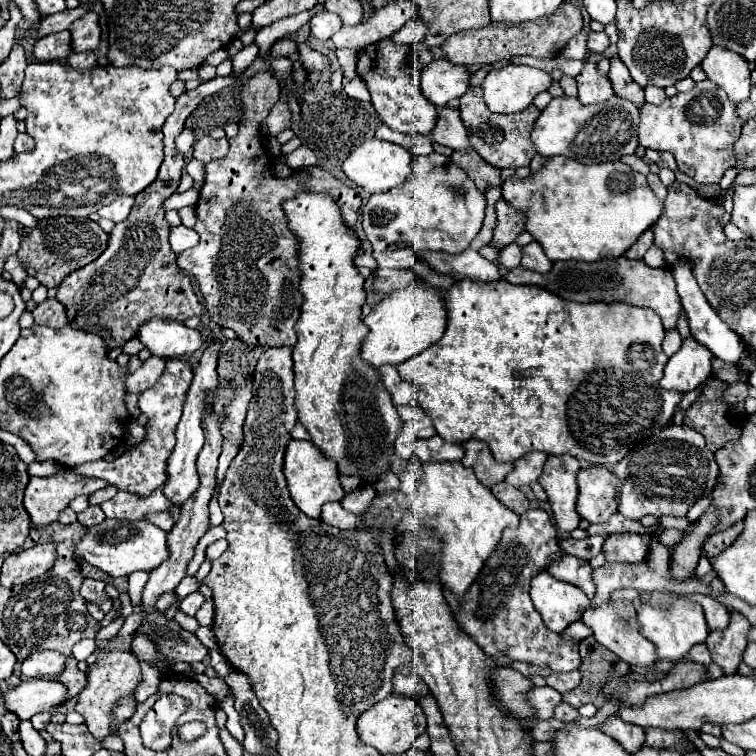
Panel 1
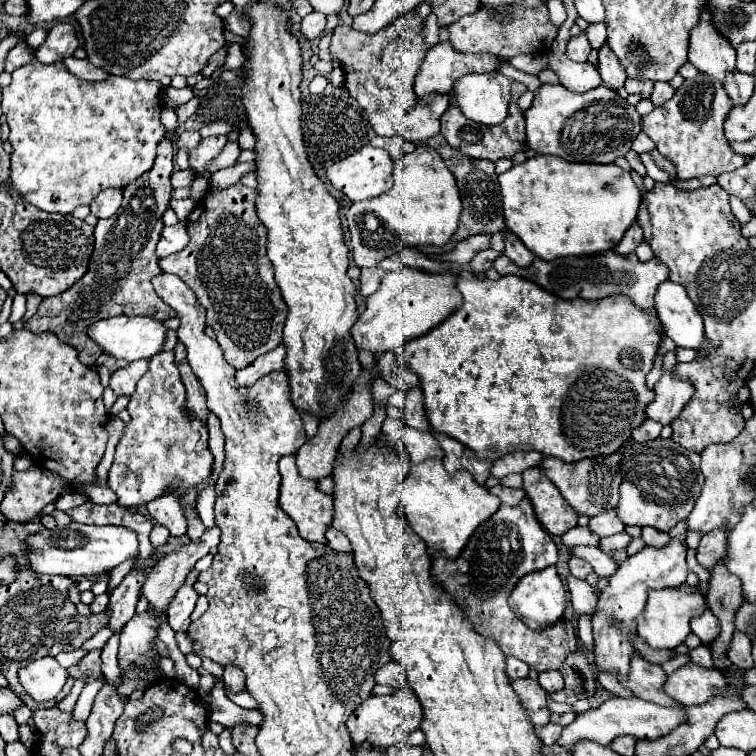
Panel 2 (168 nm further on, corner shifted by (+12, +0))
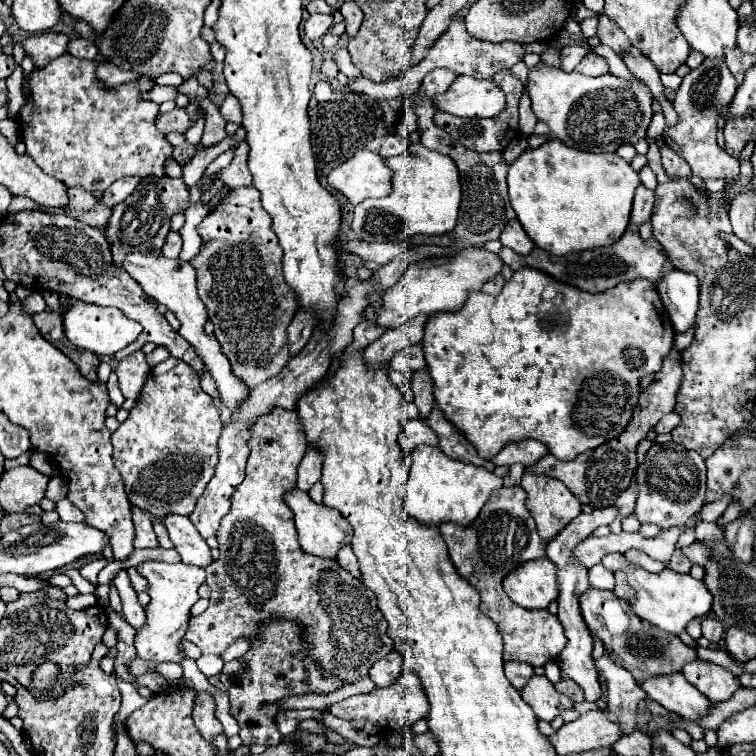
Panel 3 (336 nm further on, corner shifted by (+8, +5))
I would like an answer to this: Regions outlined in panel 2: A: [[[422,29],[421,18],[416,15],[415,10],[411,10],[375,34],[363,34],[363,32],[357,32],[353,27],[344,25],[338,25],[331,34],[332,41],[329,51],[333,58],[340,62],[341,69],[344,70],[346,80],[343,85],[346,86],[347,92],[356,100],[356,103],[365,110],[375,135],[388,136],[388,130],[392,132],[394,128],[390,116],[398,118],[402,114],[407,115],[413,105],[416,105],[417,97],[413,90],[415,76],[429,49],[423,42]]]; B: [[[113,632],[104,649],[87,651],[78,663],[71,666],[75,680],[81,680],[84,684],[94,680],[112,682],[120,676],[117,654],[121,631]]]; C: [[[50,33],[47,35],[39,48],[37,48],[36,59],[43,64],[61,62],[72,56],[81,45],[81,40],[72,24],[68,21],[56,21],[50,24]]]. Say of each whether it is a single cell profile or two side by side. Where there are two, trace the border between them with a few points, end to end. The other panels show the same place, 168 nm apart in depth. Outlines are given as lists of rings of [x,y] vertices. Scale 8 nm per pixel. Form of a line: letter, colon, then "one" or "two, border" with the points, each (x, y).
A: one
B: two, border (101, 650), (100, 669), (106, 680)
C: one

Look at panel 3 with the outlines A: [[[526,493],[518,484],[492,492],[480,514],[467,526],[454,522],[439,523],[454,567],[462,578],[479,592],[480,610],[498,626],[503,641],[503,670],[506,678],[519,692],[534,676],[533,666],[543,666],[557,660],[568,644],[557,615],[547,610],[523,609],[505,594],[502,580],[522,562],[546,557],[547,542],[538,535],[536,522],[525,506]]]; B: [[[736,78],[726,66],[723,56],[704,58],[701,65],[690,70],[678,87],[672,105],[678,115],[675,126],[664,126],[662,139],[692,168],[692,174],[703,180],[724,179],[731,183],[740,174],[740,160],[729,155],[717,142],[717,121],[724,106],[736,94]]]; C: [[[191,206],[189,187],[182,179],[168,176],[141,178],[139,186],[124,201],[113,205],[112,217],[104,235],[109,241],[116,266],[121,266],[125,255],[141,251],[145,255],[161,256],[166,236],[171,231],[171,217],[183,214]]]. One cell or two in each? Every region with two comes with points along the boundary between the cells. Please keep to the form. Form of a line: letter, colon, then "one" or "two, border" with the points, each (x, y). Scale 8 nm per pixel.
A: two, border (505, 662), (507, 660), (521, 660), (533, 665)
B: one
C: one

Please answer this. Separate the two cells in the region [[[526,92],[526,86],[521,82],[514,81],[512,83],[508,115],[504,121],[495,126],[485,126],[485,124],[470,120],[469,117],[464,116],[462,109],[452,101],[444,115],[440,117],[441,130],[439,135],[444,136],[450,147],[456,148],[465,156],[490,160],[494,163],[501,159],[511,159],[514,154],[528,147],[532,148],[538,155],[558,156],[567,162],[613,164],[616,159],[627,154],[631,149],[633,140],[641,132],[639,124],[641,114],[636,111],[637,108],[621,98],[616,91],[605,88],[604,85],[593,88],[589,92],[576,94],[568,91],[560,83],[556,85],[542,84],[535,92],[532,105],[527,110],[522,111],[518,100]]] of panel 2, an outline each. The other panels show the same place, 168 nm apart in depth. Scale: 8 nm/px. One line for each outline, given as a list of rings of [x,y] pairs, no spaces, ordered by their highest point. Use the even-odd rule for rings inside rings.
[[[514,81],[511,86],[511,99],[508,115],[504,121],[495,126],[485,126],[470,120],[464,116],[462,109],[454,101],[449,104],[449,108],[440,117],[441,130],[439,135],[444,136],[446,142],[452,148],[456,148],[460,153],[470,158],[490,160],[496,163],[501,159],[511,159],[514,154],[526,149],[526,131],[524,111],[521,110],[518,100],[527,92],[526,86],[521,82]]]
[[[560,83],[542,84],[535,92],[532,105],[524,111],[526,147],[532,148],[538,155],[558,156],[567,162],[613,164],[616,159],[627,154],[633,140],[641,132],[641,114],[636,110],[637,108],[621,98],[616,91],[605,88],[604,85],[589,92],[576,94],[568,91]]]

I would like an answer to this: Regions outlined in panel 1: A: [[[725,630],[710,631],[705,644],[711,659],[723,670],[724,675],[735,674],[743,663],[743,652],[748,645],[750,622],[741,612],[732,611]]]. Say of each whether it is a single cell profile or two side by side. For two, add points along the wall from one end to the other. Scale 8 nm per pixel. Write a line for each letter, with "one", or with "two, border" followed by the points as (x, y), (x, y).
A: one

